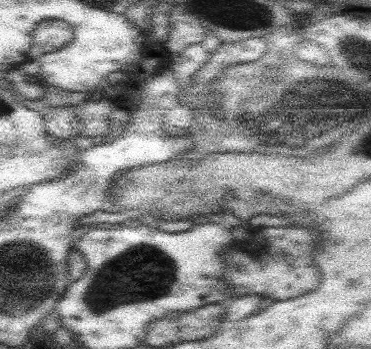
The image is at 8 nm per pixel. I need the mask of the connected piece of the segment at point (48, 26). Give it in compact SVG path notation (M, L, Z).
M48 19L40 22L33 33L29 59L39 59L44 54L67 46L74 39L74 34L74 28L64 20Z

